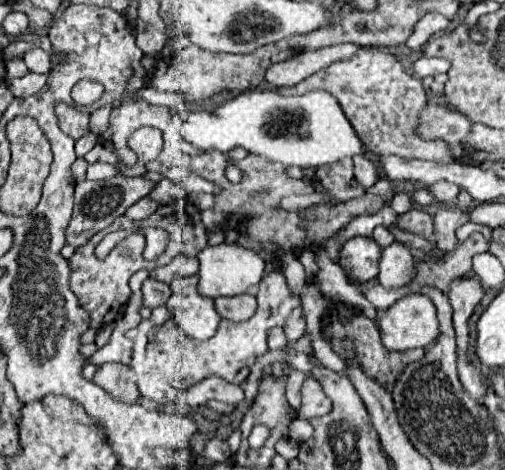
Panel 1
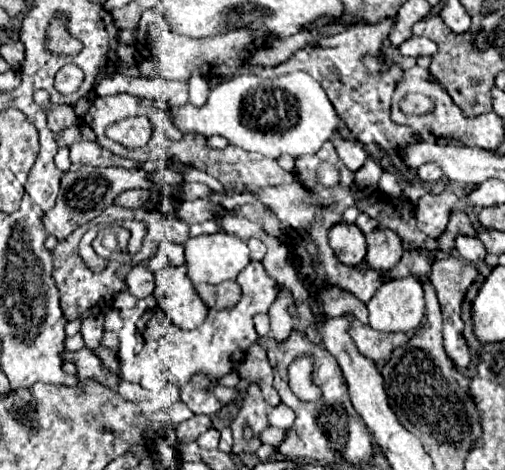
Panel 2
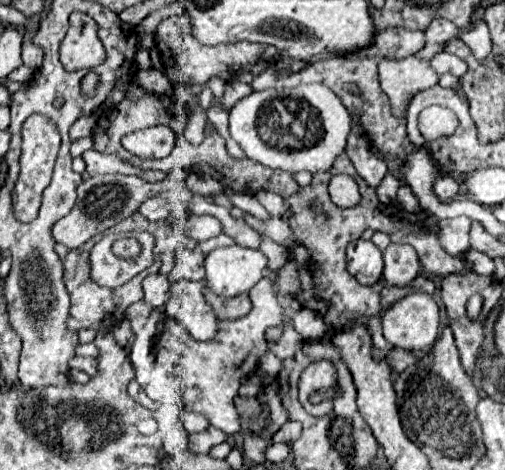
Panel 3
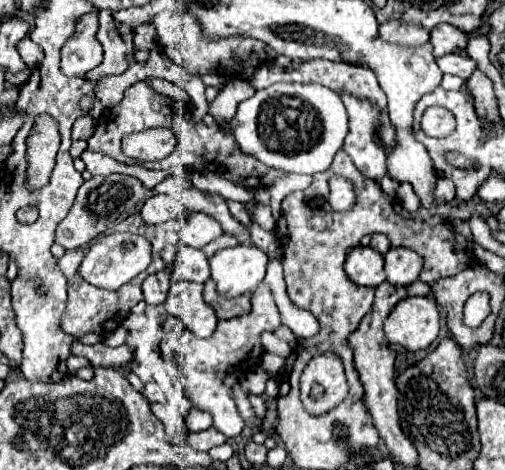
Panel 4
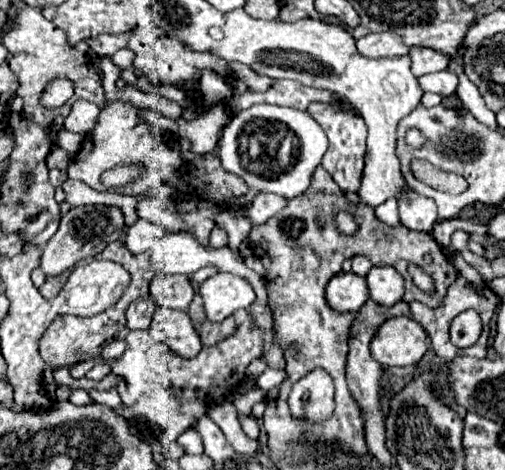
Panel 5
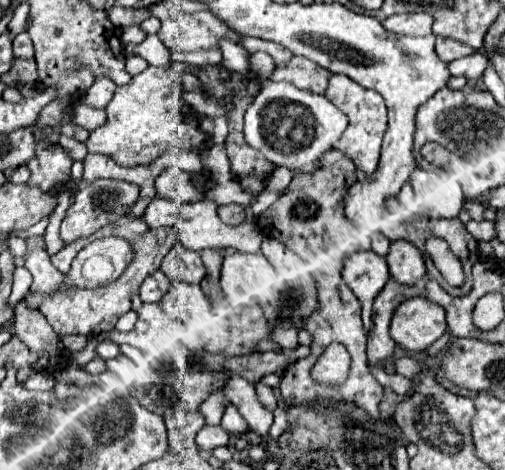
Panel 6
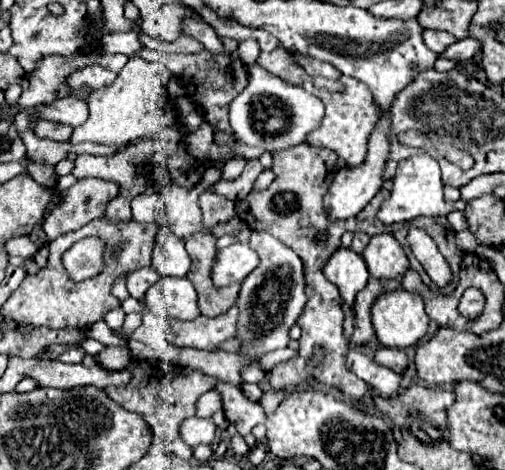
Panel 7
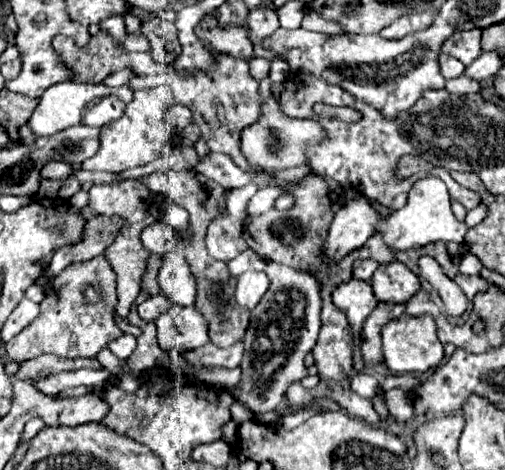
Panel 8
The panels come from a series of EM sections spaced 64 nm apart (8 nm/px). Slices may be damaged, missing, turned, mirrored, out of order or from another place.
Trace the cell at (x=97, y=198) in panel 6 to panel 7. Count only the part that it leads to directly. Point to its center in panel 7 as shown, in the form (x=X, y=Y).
(x=88, y=200)

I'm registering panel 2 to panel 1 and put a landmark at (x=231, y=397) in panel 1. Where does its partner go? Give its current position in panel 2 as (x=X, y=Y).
(x=220, y=385)

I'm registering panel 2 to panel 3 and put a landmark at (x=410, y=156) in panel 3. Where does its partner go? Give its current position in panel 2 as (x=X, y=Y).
(x=392, y=139)

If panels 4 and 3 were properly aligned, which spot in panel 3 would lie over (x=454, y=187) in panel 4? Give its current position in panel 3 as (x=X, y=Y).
(x=454, y=187)

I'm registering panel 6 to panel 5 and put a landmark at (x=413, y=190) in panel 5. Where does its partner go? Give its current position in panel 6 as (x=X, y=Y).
(x=432, y=177)

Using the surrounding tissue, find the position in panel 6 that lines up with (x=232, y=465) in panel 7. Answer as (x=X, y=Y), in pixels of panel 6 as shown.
(x=246, y=469)

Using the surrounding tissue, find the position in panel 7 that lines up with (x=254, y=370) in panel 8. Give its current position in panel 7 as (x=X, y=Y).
(x=243, y=343)

